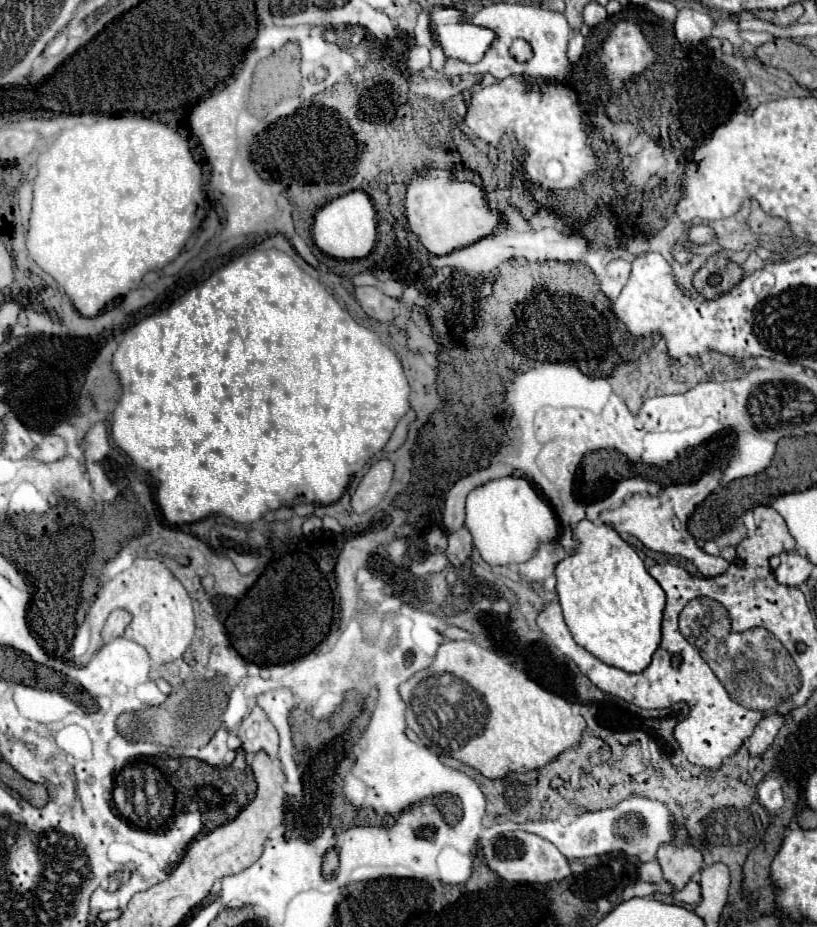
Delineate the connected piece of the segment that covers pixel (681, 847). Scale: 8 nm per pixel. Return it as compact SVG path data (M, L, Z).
M677 830L675 838L657 850L657 862L663 870L663 880L673 890L683 890L695 872L701 870L701 852L687 844L687 832Z

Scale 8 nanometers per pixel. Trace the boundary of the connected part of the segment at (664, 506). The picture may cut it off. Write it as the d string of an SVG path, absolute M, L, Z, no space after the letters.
M723 450L721 458L713 464L713 468L699 482L687 484L687 486L667 486L667 488L663 488L663 492L659 496L649 496L649 498L633 496L627 504L619 506L617 510L603 512L601 522L609 524L619 534L631 534L631 536L639 538L649 550L655 550L655 552L661 552L661 554L675 554L675 556L691 560L699 568L699 572L707 578L725 574L727 568L729 568L729 562L721 556L705 554L705 550L701 550L697 546L695 538L687 532L687 522L689 522L689 516L693 514L695 506L701 504L713 492L713 488L719 486L721 464L723 464L725 452L727 450Z

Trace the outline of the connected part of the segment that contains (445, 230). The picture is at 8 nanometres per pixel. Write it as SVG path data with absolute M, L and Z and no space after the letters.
M427 170L417 174L409 182L405 208L409 226L421 236L421 244L435 256L473 244L475 240L489 236L499 226L499 214L487 208L483 188L473 182L457 182L447 170Z

